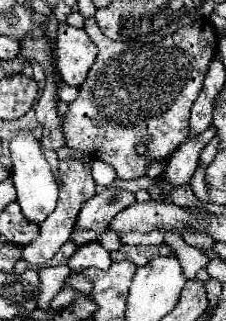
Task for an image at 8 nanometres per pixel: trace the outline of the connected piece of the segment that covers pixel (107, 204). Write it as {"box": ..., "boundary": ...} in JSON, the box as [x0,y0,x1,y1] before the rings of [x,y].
{"box":[71,188,135,246],"boundary":[[[105,188],[103,192],[87,200],[79,210],[79,216],[71,232],[75,246],[95,242],[103,232],[107,232],[107,224],[111,222],[111,218],[117,212],[131,206],[133,202],[135,202],[135,196],[131,192],[115,190],[115,188]]]}

